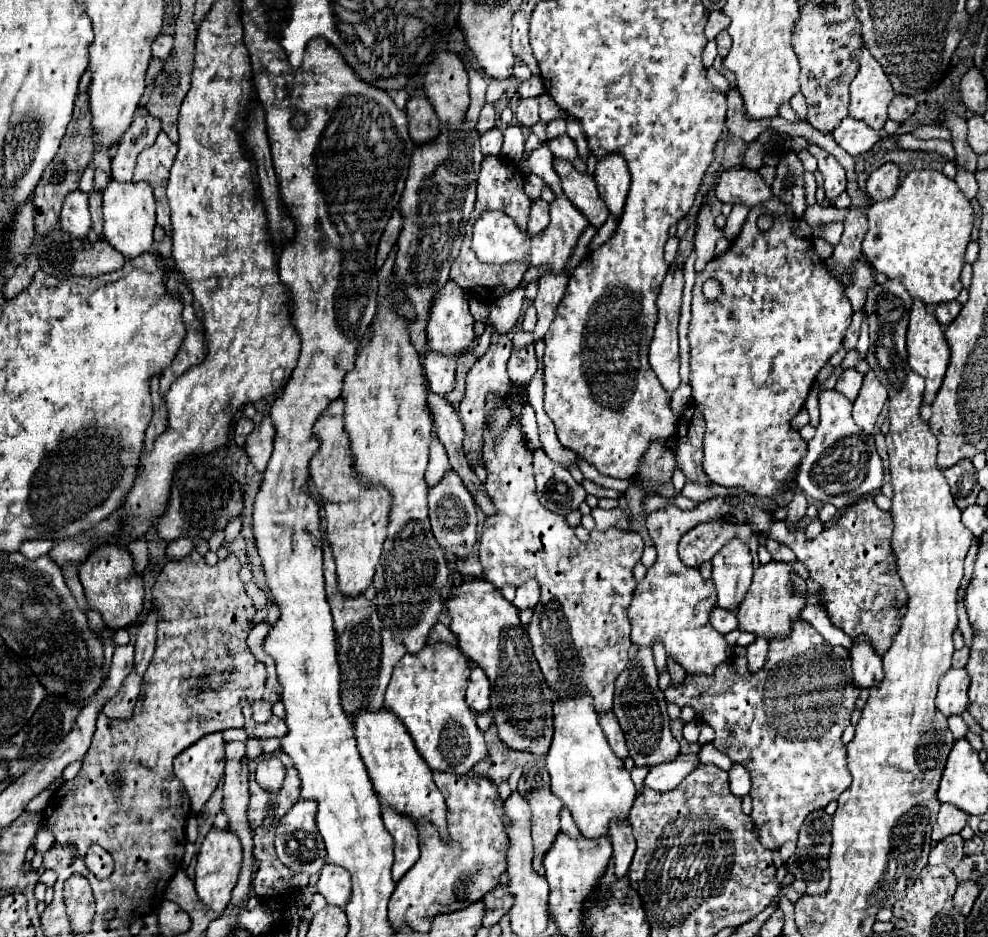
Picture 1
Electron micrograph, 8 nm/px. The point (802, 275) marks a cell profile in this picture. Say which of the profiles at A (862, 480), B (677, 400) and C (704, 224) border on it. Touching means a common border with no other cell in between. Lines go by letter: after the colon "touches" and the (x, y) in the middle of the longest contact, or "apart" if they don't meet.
A: touches (801, 463)
B: touches (692, 392)
C: touches (705, 265)

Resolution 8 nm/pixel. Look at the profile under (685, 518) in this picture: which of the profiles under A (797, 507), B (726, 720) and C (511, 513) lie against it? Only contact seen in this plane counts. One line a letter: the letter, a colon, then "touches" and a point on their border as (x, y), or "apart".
A: apart
B: touches (714, 670)
C: touches (628, 618)

